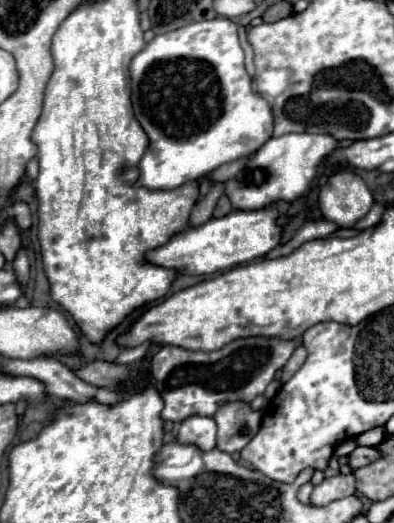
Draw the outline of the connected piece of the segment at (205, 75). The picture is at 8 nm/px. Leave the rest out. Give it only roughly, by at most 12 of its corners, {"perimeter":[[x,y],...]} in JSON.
{"perimeter":[[225,17],[131,61],[137,181],[177,189],[273,133]]}

